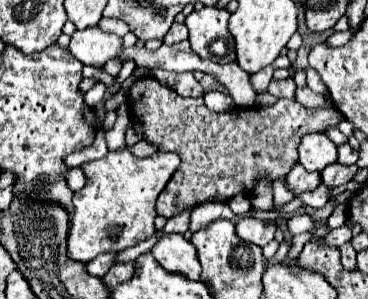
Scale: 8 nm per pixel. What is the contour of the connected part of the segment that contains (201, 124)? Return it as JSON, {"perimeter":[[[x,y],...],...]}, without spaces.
{"perimeter":[[[144,77],[136,79],[136,83],[128,91],[128,107],[134,113],[134,119],[142,125],[144,131],[144,141],[152,143],[158,147],[158,151],[172,151],[178,153],[182,163],[178,171],[172,175],[168,185],[158,197],[158,215],[170,219],[186,209],[192,209],[200,203],[206,201],[220,201],[226,203],[234,195],[248,195],[256,189],[260,179],[276,181],[288,175],[290,167],[298,161],[298,145],[300,139],[306,133],[316,133],[316,131],[326,131],[326,127],[332,127],[340,121],[340,113],[332,109],[306,109],[298,101],[290,99],[278,99],[272,107],[252,107],[252,109],[230,109],[224,113],[214,113],[204,105],[204,99],[184,99],[180,97],[174,89],[162,85],[154,77]]]}

